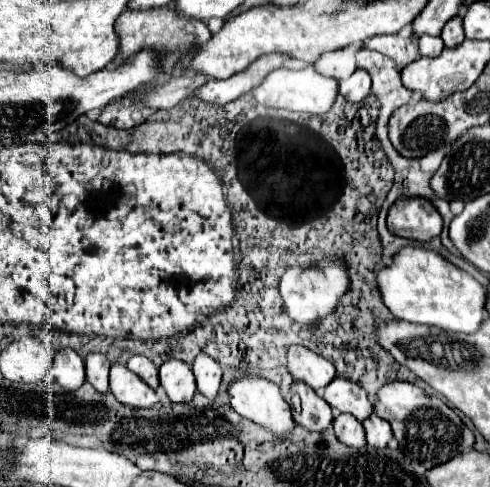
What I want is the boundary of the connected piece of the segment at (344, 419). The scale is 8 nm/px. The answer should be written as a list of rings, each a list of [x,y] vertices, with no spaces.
[[[340,413],[336,419],[334,419],[334,431],[336,431],[336,437],[340,439],[340,443],[348,445],[348,447],[354,447],[354,449],[360,449],[366,445],[366,435],[364,435],[364,427],[358,419],[354,419],[354,415],[350,413]]]

